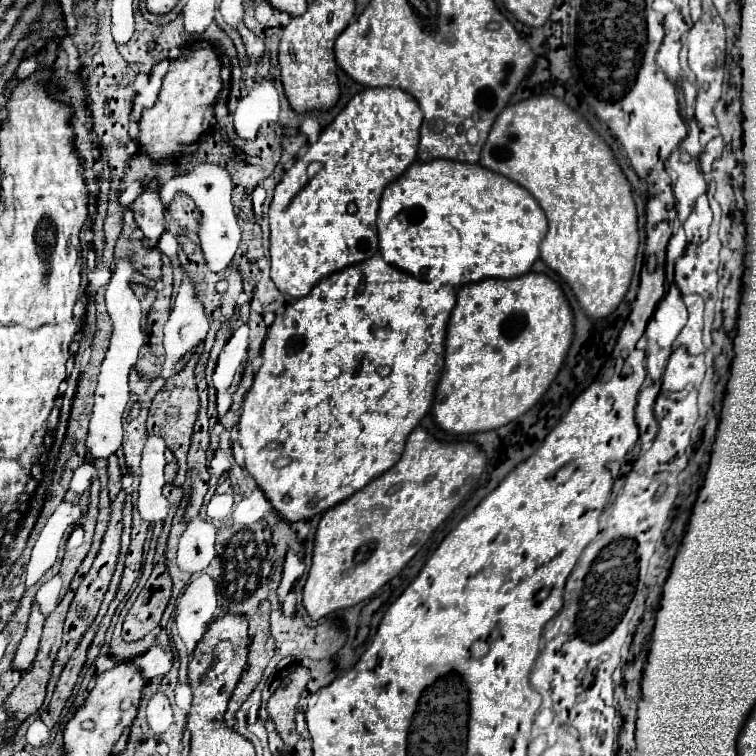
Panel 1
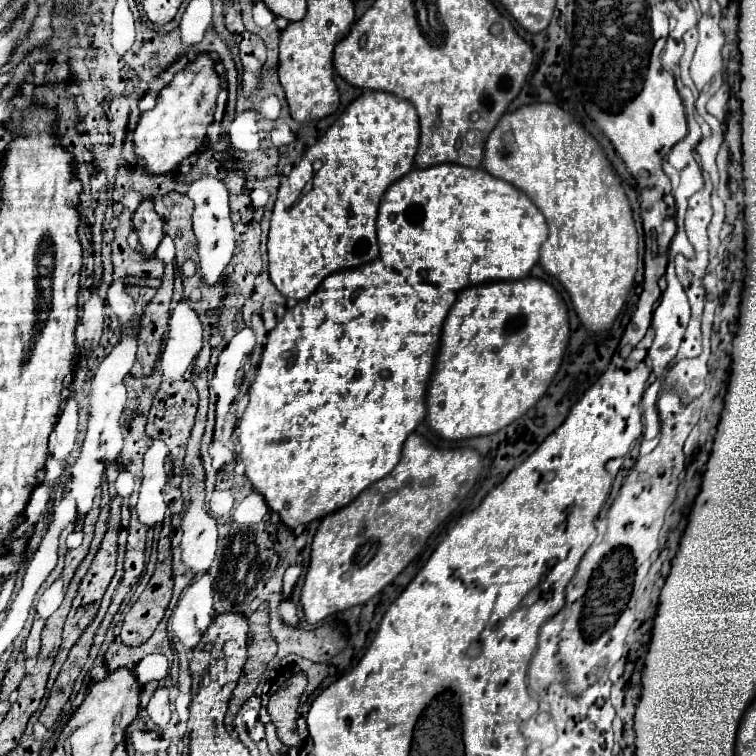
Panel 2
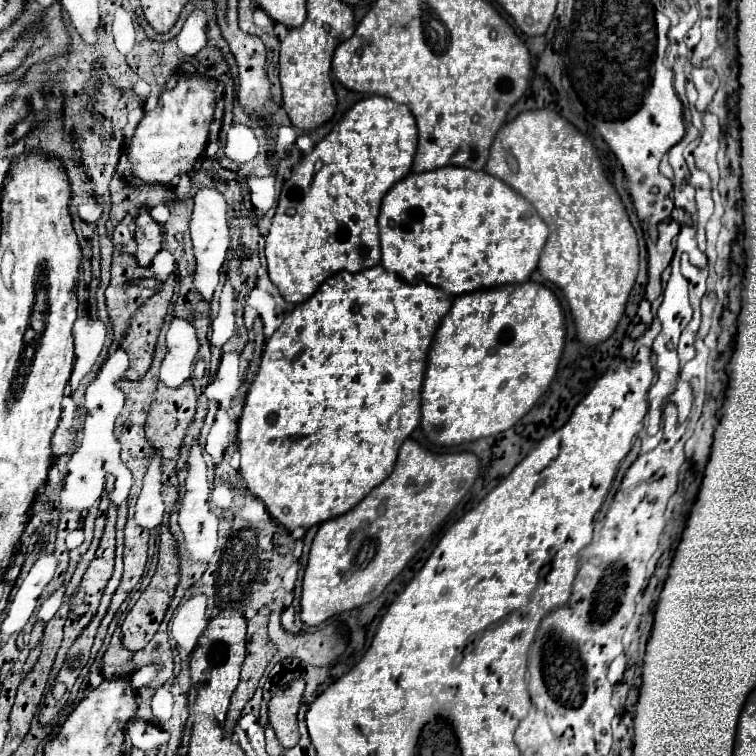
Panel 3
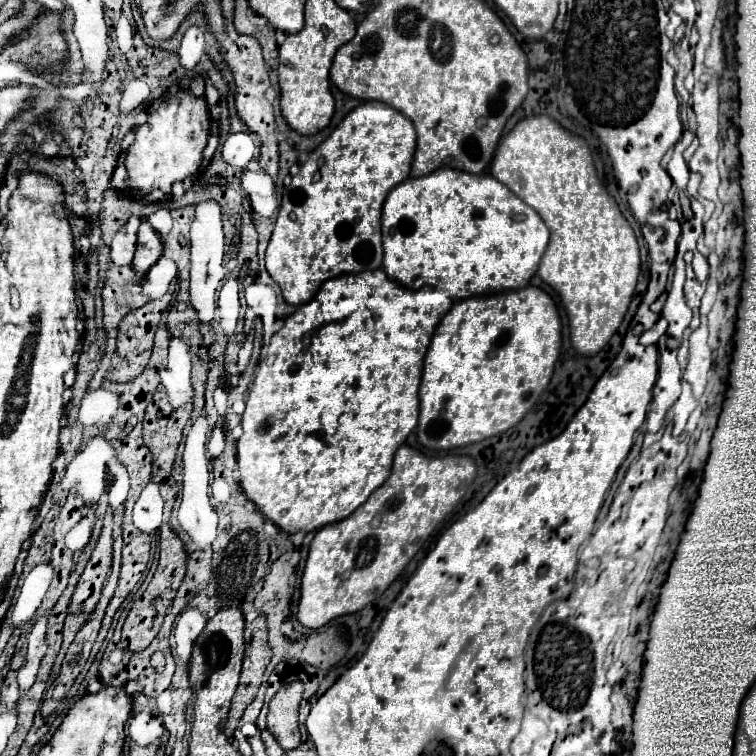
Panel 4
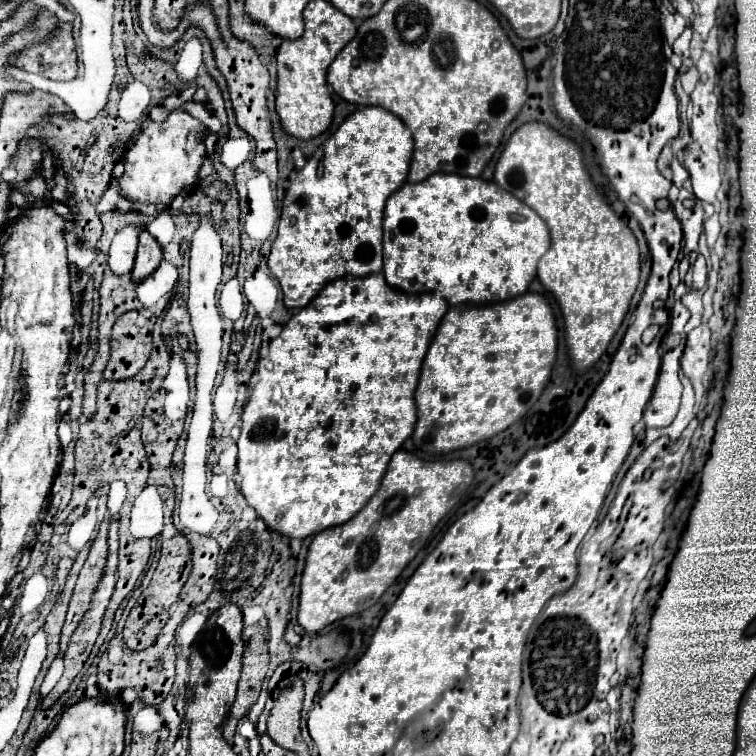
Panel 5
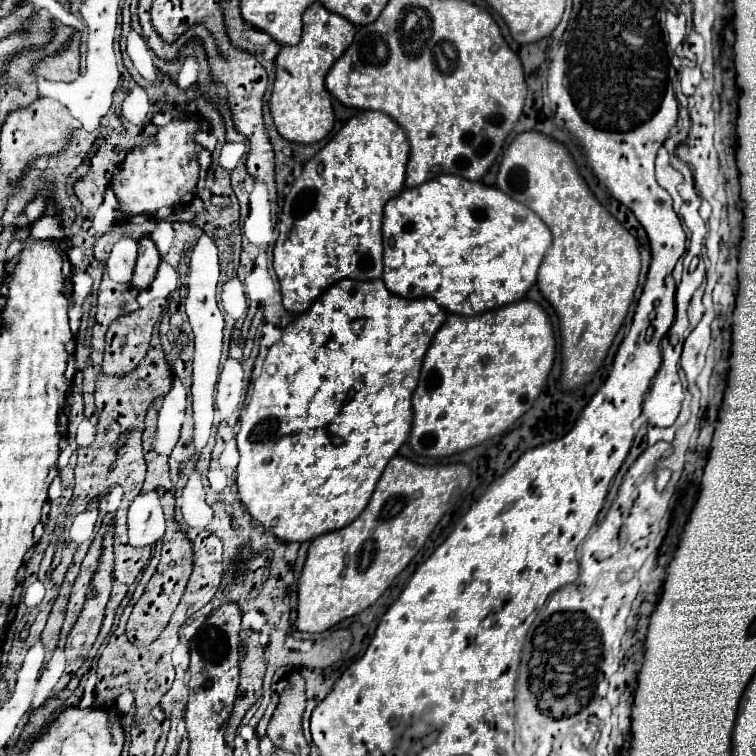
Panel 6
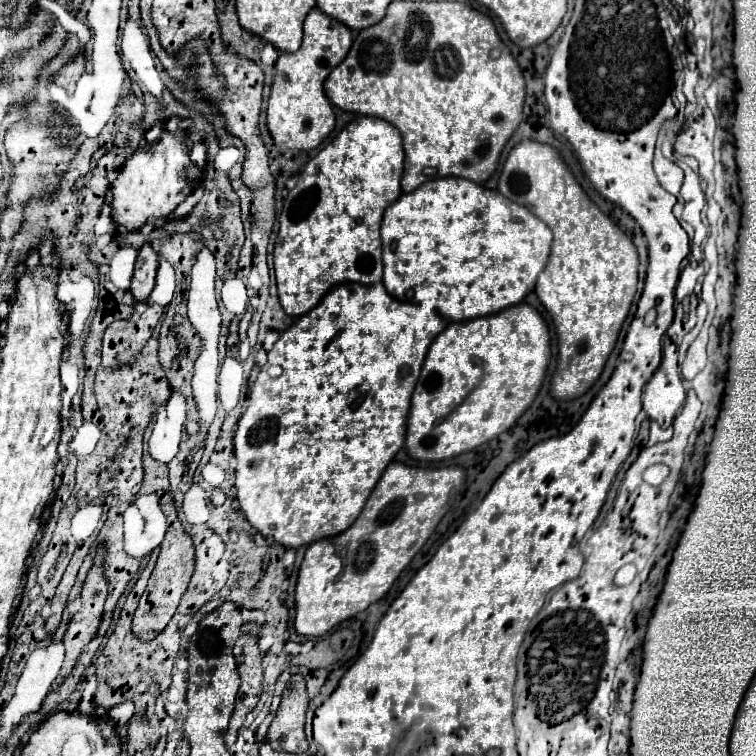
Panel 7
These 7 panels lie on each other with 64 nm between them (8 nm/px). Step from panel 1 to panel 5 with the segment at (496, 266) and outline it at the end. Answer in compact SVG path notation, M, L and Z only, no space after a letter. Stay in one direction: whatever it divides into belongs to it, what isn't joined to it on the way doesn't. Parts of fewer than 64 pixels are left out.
M436 172L422 182L406 182L384 208L384 276L402 292L436 292L452 306L500 302L528 290L540 256L550 248L546 222L496 182Z

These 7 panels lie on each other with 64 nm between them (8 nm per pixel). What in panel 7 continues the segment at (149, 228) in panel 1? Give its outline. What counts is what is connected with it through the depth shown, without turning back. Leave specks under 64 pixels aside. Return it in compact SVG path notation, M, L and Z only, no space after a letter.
M144 242L144 246L138 252L136 268L134 268L134 278L130 292L136 296L136 300L144 300L150 296L154 288L154 278L158 270L158 254L150 246L150 242Z

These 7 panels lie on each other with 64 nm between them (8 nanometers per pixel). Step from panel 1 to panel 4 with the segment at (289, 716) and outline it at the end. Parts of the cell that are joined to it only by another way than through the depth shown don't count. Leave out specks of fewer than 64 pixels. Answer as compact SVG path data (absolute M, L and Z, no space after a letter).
M296 680L286 688L278 690L276 696L270 700L268 730L274 734L274 738L284 750L292 750L300 744L298 706L302 702L302 692L304 686L300 680Z

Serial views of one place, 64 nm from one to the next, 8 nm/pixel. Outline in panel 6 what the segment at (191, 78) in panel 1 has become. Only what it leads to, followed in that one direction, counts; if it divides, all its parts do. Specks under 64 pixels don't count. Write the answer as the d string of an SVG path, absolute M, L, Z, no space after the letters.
M172 118L170 124L158 126L154 136L146 136L140 146L130 150L122 162L120 174L114 176L112 186L130 216L152 214L160 208L170 208L196 188L198 182L198 154L204 150L194 138L200 132L200 122L190 118Z

